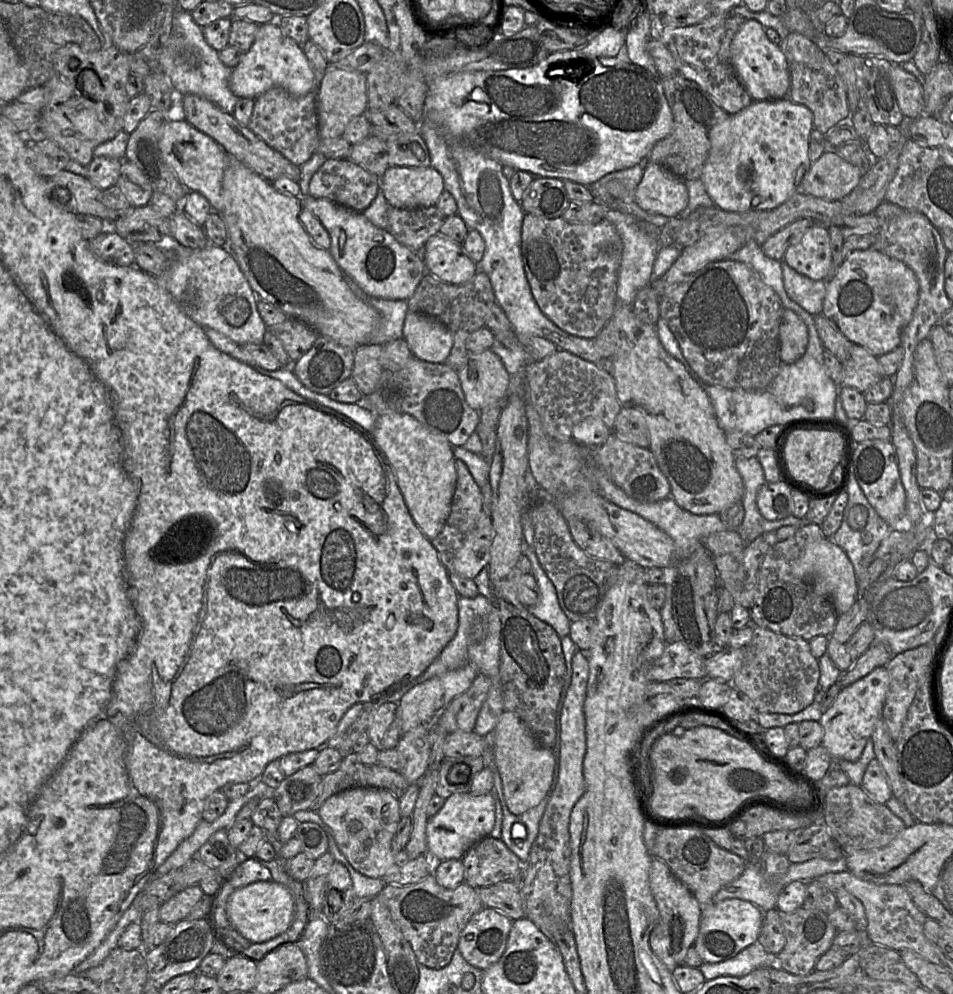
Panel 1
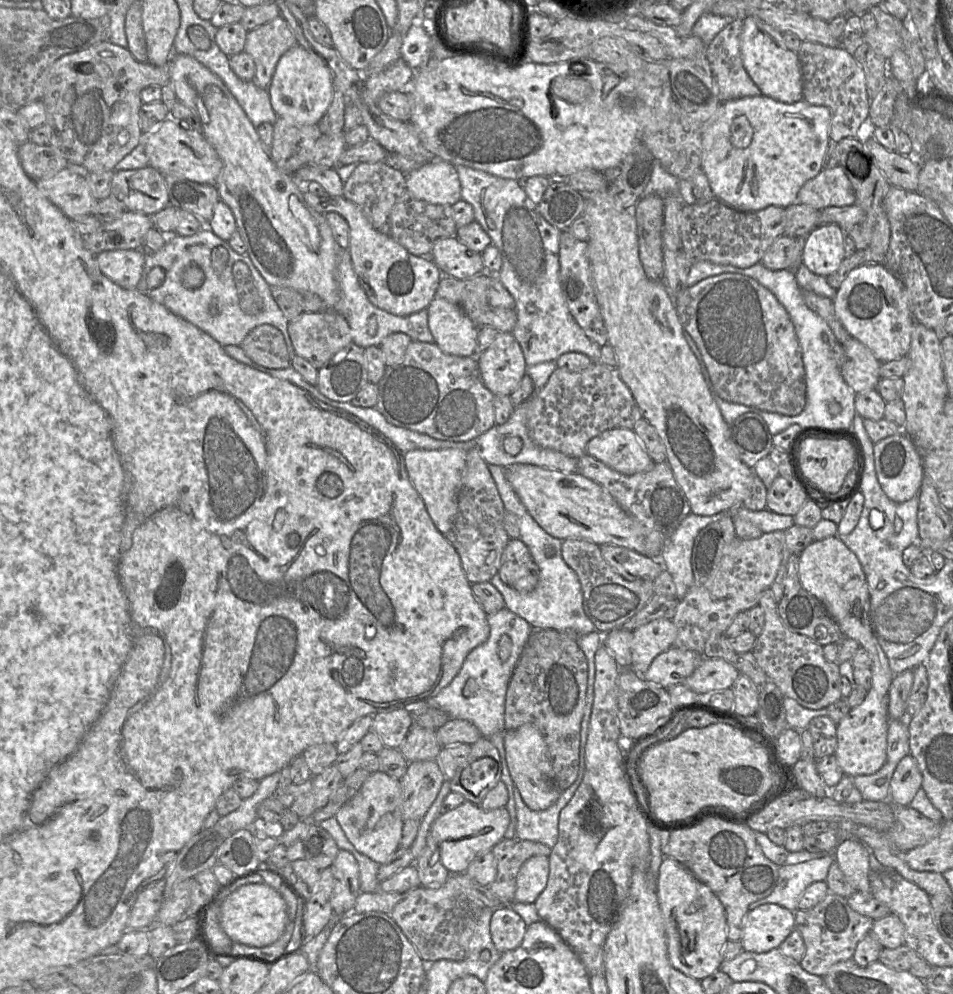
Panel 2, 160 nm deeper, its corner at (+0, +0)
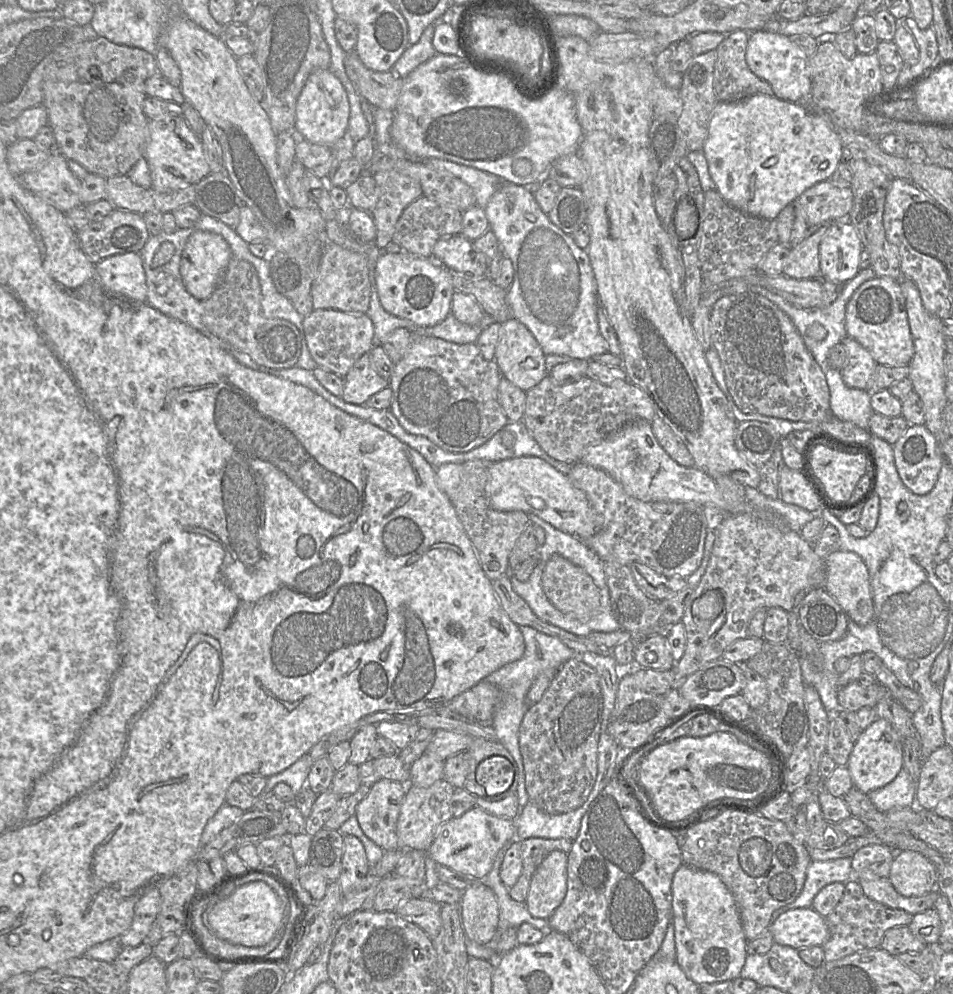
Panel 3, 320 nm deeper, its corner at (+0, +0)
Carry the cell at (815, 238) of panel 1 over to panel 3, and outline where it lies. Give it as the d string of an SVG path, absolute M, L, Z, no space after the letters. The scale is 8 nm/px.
M847 220L831 223L819 246L820 277L835 283L847 283L860 271L862 243Z

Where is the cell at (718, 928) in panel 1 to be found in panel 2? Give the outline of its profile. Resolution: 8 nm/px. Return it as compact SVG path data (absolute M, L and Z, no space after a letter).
M760 904L743 917L740 943L744 952L768 952L778 948L794 929L795 911L777 904Z

